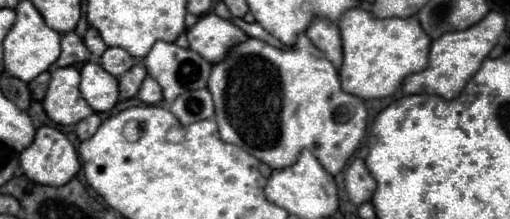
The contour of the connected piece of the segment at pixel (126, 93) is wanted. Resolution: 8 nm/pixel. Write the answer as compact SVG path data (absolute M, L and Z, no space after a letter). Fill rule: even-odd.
M134 64L124 76L118 78L118 82L120 82L120 98L136 96L136 92L138 92L144 78L146 78L144 64Z

